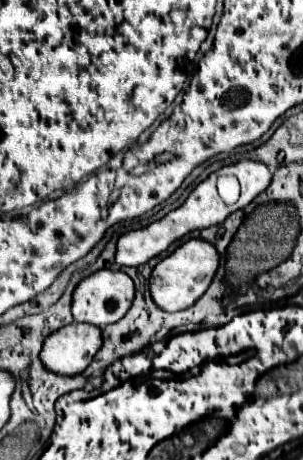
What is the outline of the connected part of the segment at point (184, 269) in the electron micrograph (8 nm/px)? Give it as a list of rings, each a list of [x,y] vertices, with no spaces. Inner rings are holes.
[[[189,239],[185,241],[181,247],[177,247],[171,255],[167,255],[165,259],[161,259],[149,277],[149,293],[153,303],[159,309],[165,309],[167,313],[175,313],[175,311],[183,311],[187,307],[191,307],[209,287],[215,271],[219,265],[219,253],[217,249],[201,239]]]

